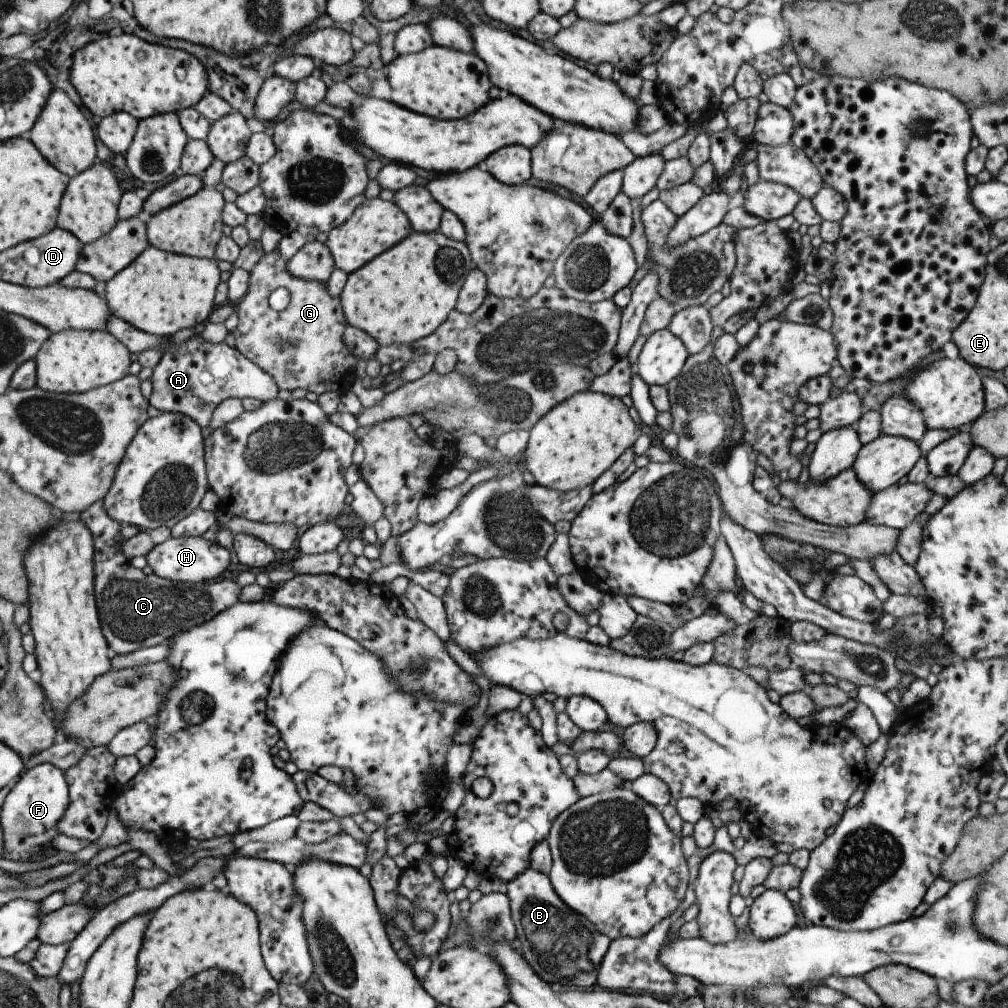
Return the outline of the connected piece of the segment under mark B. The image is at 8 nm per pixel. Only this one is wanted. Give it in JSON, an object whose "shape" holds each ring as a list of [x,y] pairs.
{"shape":[[[525,869],[521,874],[518,874],[512,881],[506,882],[505,894],[509,899],[510,906],[510,917],[514,924],[514,931],[516,936],[519,936],[519,940],[525,940],[529,946],[527,950],[523,952],[522,957],[525,959],[525,962],[531,967],[531,970],[542,980],[545,981],[548,985],[553,984],[554,982],[560,984],[562,989],[568,988],[577,988],[577,989],[590,989],[596,986],[597,978],[597,969],[599,963],[608,949],[608,944],[610,943],[610,938],[607,938],[605,934],[599,932],[593,924],[591,924],[582,914],[572,911],[556,894],[551,886],[548,875],[541,874],[540,872],[534,871],[533,869]]]}

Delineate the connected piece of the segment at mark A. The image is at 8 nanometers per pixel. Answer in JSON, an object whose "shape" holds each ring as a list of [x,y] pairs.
{"shape":[[[195,334],[185,342],[171,345],[152,368],[152,391],[148,404],[163,413],[179,413],[191,418],[199,428],[205,428],[217,404],[225,398],[252,398],[270,401],[276,398],[278,386],[270,374],[246,359],[237,349],[225,343],[205,342]]]}

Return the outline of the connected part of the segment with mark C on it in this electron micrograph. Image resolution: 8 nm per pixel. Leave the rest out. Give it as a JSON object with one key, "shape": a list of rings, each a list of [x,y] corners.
{"shape":[[[102,501],[90,504],[79,513],[78,519],[85,523],[92,538],[94,601],[96,602],[99,628],[111,654],[124,655],[137,649],[165,644],[172,634],[197,626],[202,621],[213,618],[222,610],[238,602],[237,596],[240,587],[235,583],[235,579],[225,578],[219,582],[176,583],[153,574],[145,575],[142,571],[137,570],[127,562],[124,554],[120,552],[122,537],[119,535],[119,530],[122,525],[107,516]]]}

